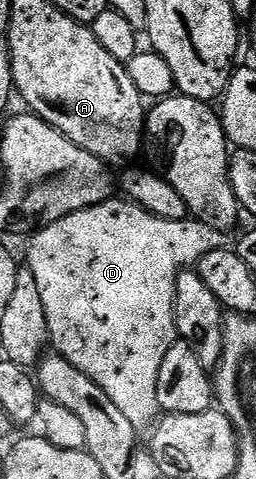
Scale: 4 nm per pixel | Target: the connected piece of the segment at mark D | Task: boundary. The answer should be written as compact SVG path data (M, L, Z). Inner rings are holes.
M109 197L105 203L99 203L93 207L82 209L78 213L70 213L58 221L54 221L49 227L41 227L27 240L28 243L28 263L27 270L34 273L34 281L38 281L38 294L42 297L42 306L46 309L46 325L48 326L48 337L51 346L59 354L64 355L72 365L78 368L90 381L118 405L118 410L129 419L130 425L137 429L148 429L157 422L161 414L158 405L158 369L162 369L162 361L166 353L178 342L178 332L176 329L176 279L180 272L185 270L189 265L195 265L206 253L214 249L225 246L225 232L212 228L206 223L200 223L199 220L189 217L182 221L166 221L162 217L154 217L146 209L142 209L137 203L129 201L127 198Z

